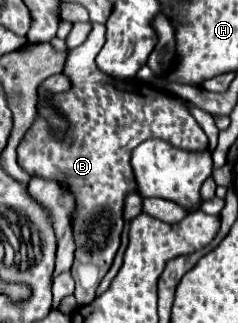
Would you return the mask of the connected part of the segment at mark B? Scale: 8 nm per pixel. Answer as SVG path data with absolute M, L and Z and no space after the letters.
M92 23L92 31L88 33L86 41L68 51L66 61L64 61L64 75L70 77L72 87L64 93L54 93L54 95L44 95L42 101L46 101L46 105L50 109L56 109L56 113L60 113L60 117L68 123L68 129L64 137L52 135L52 125L48 123L48 119L42 115L36 115L32 127L28 129L28 133L24 135L24 139L18 145L18 163L20 167L28 173L28 175L36 175L42 179L54 179L58 181L58 185L74 195L76 201L76 209L74 209L74 219L72 219L72 231L74 231L74 241L76 241L76 253L74 253L74 263L72 263L72 277L76 281L76 301L78 307L86 305L94 299L94 291L100 285L102 277L108 273L112 259L120 247L120 233L124 229L124 199L130 193L136 193L136 179L134 179L134 171L130 165L130 157L132 151L144 143L146 139L162 139L166 143L170 143L176 149L182 151L206 151L208 149L208 137L202 131L202 127L196 123L196 119L192 117L188 105L184 105L184 101L176 95L170 95L154 85L148 85L144 81L140 81L138 77L132 79L112 79L108 75L104 75L96 63L94 57L98 55L98 51L104 45L104 33L106 27L102 23Z

